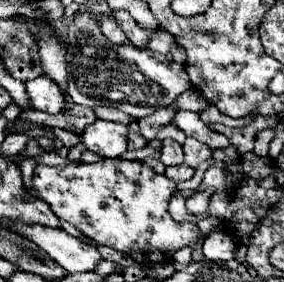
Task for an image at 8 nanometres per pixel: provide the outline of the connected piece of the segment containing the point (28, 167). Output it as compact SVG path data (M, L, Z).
M25 159L20 162L22 178L24 181L24 186L26 188L32 187L32 175L33 175L35 166L36 166L36 162L33 159Z

